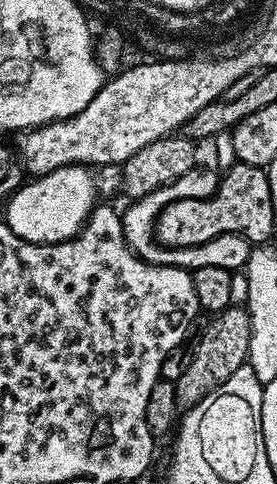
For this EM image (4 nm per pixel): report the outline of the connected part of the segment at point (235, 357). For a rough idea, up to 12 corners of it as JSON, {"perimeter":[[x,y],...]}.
{"perimeter":[[250,313],[206,324],[174,381],[179,409],[228,382],[250,355]]}

